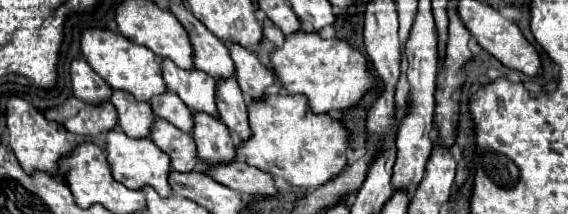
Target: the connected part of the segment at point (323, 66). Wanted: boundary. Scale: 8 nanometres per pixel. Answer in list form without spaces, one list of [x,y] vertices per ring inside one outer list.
[[[290,33],[284,37],[284,45],[270,53],[274,77],[286,93],[300,93],[308,99],[308,107],[314,113],[342,111],[356,105],[362,95],[374,85],[366,69],[366,59],[352,45],[340,39],[320,39],[316,33]]]

